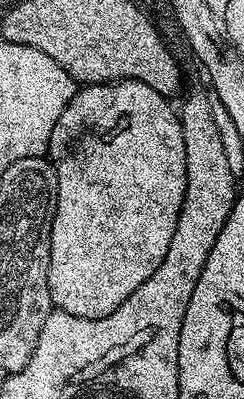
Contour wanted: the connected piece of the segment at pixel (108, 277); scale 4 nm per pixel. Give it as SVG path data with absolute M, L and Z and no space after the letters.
M111 81L78 88L71 103L67 103L63 115L59 115L59 123L55 123L55 131L51 131L47 150L47 156L57 172L57 206L51 227L47 287L50 299L60 312L79 315L79 319L103 319L111 315L111 311L119 308L143 283L147 283L147 279L151 279L155 271L159 271L159 263L163 263L167 255L167 247L171 247L171 239L175 235L175 227L181 214L187 187L187 151L183 147L183 127L178 110L174 106L172 109L169 104L171 104L170 98L159 95L159 91L147 87L147 83Z

